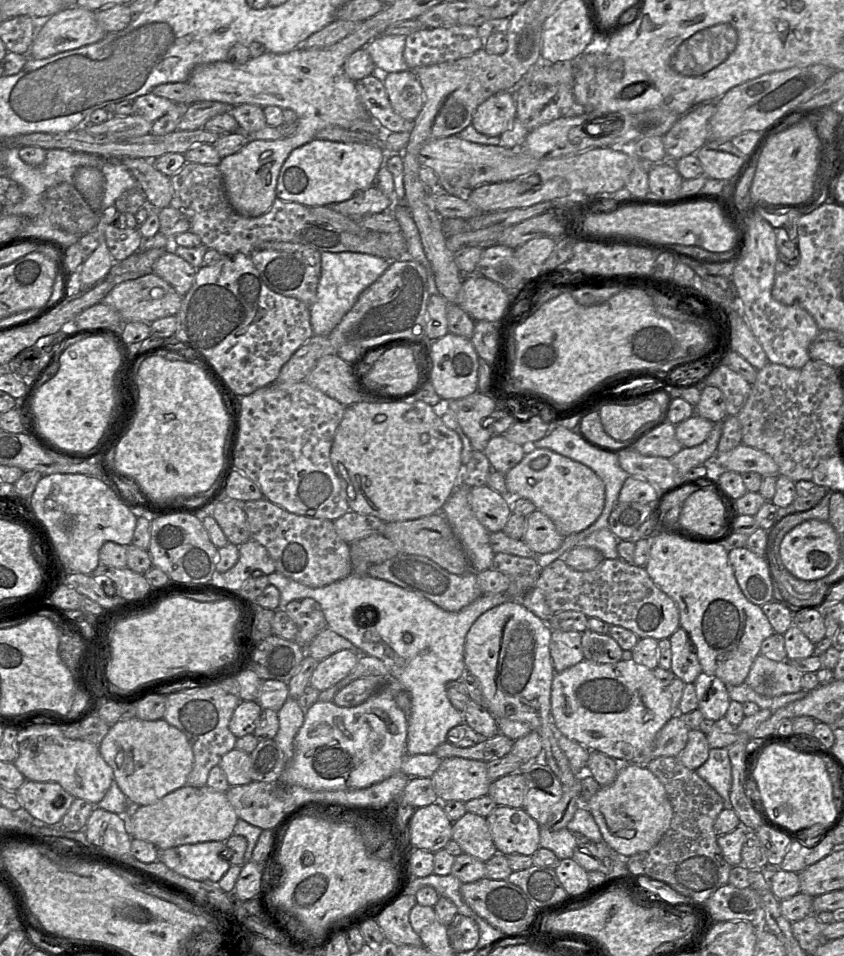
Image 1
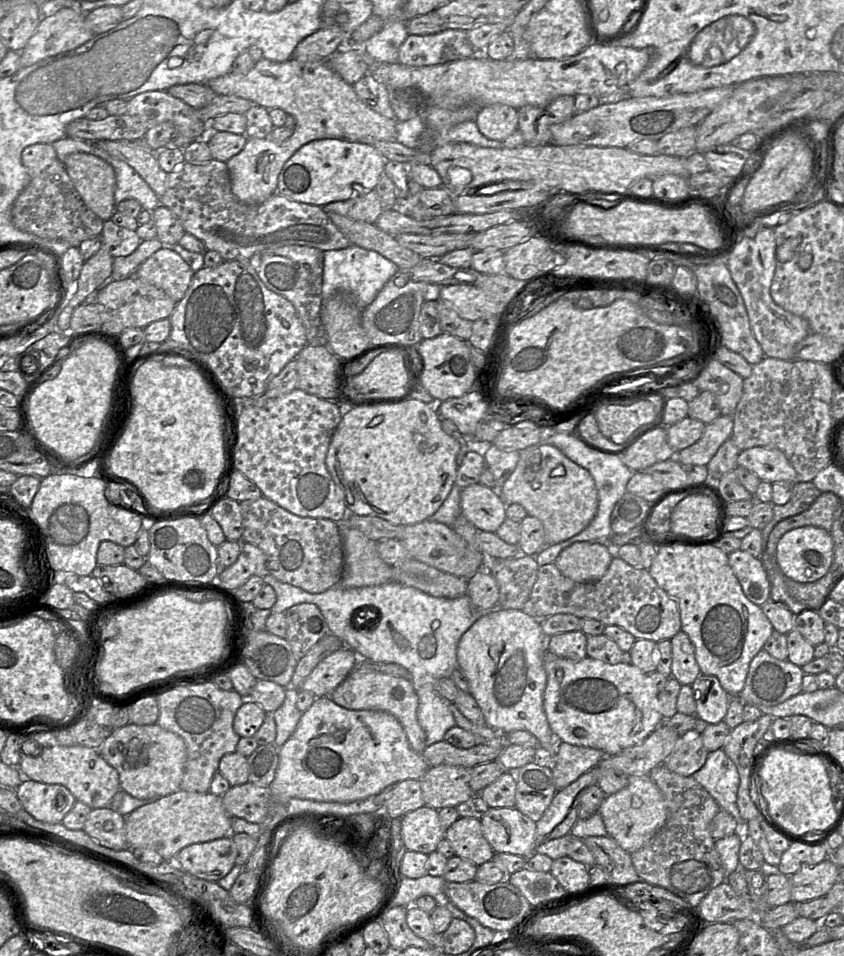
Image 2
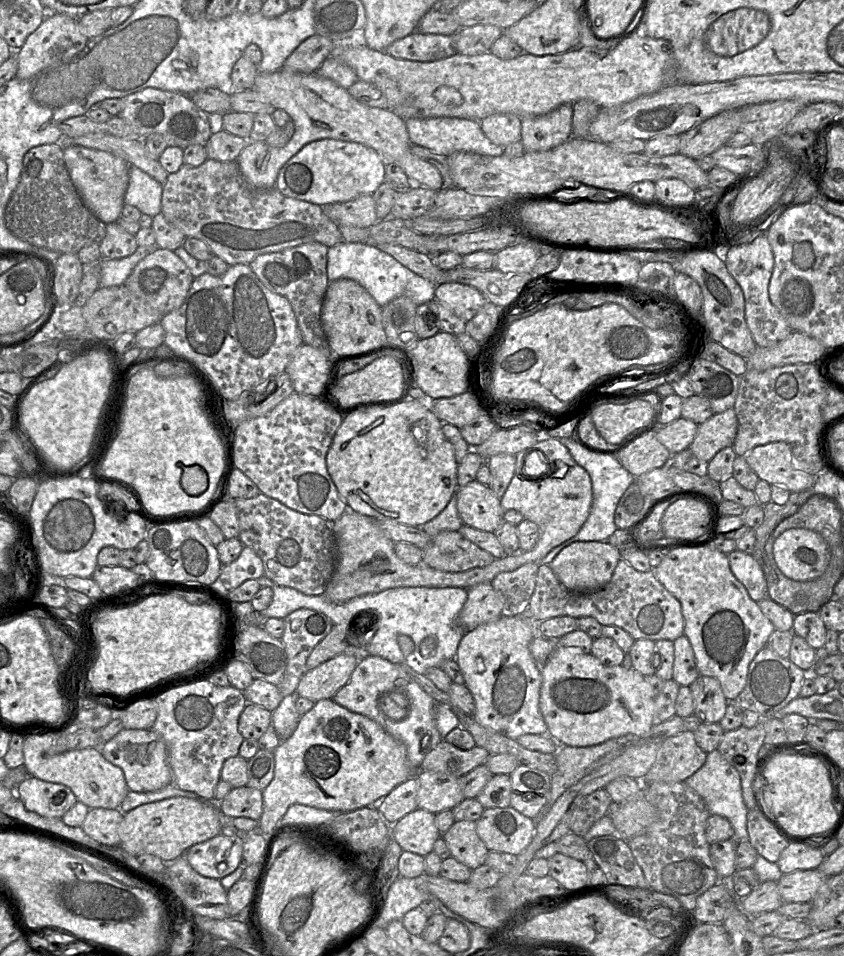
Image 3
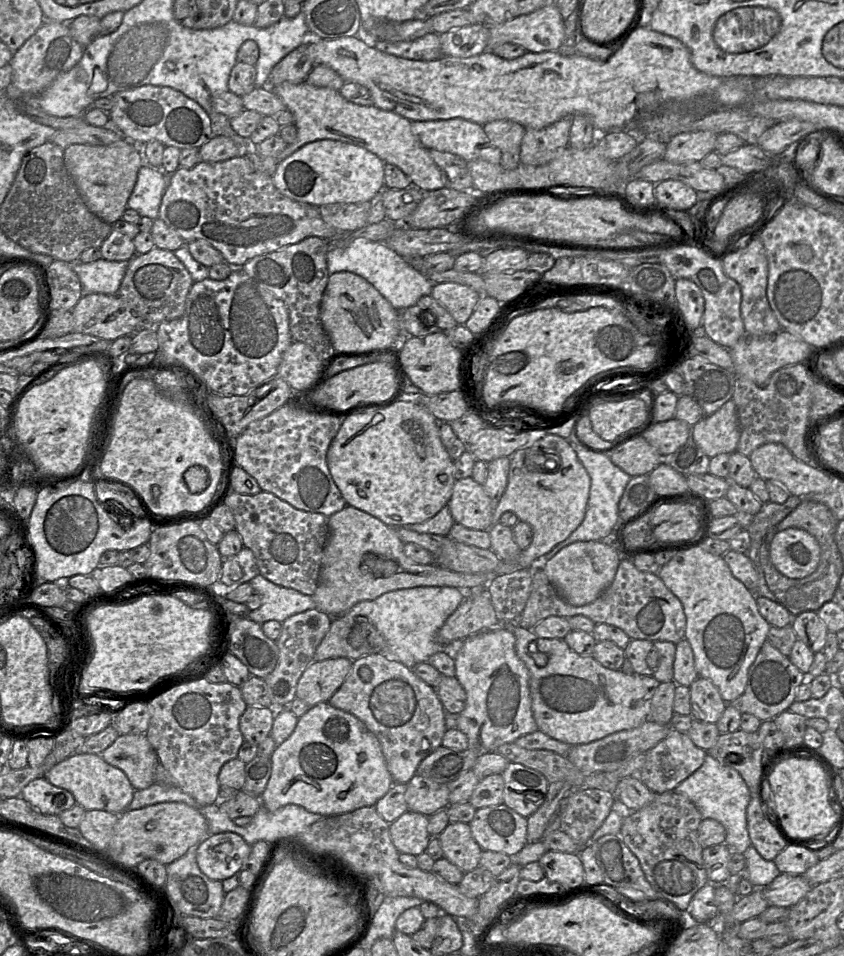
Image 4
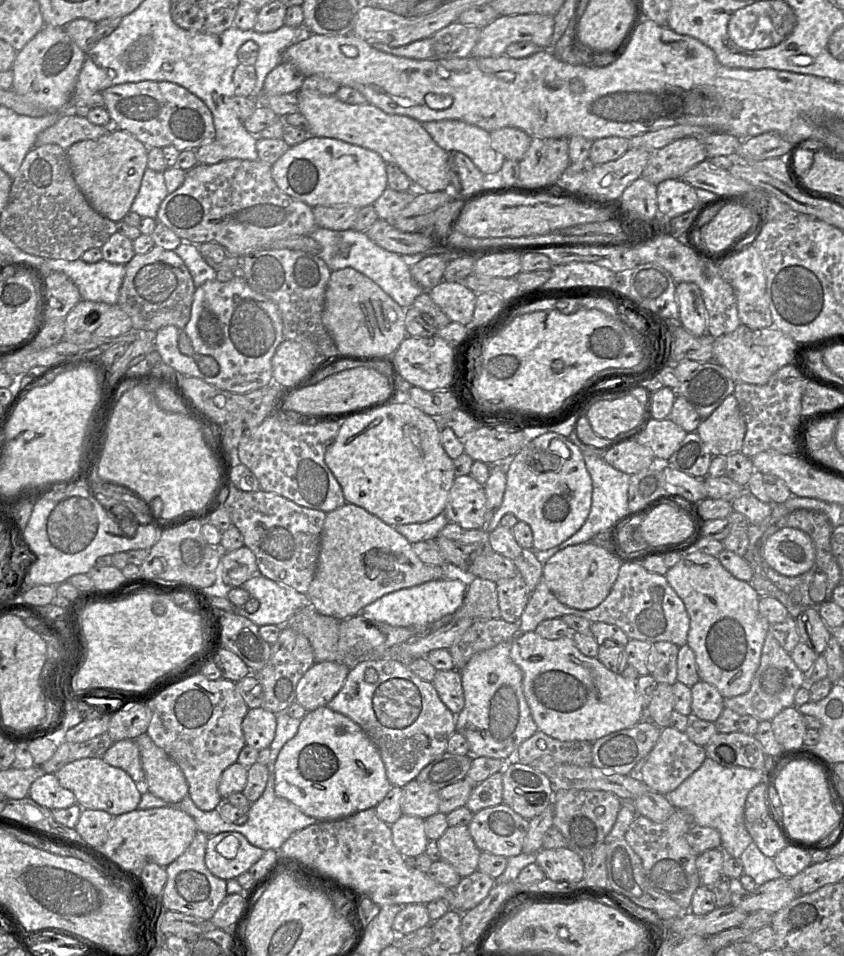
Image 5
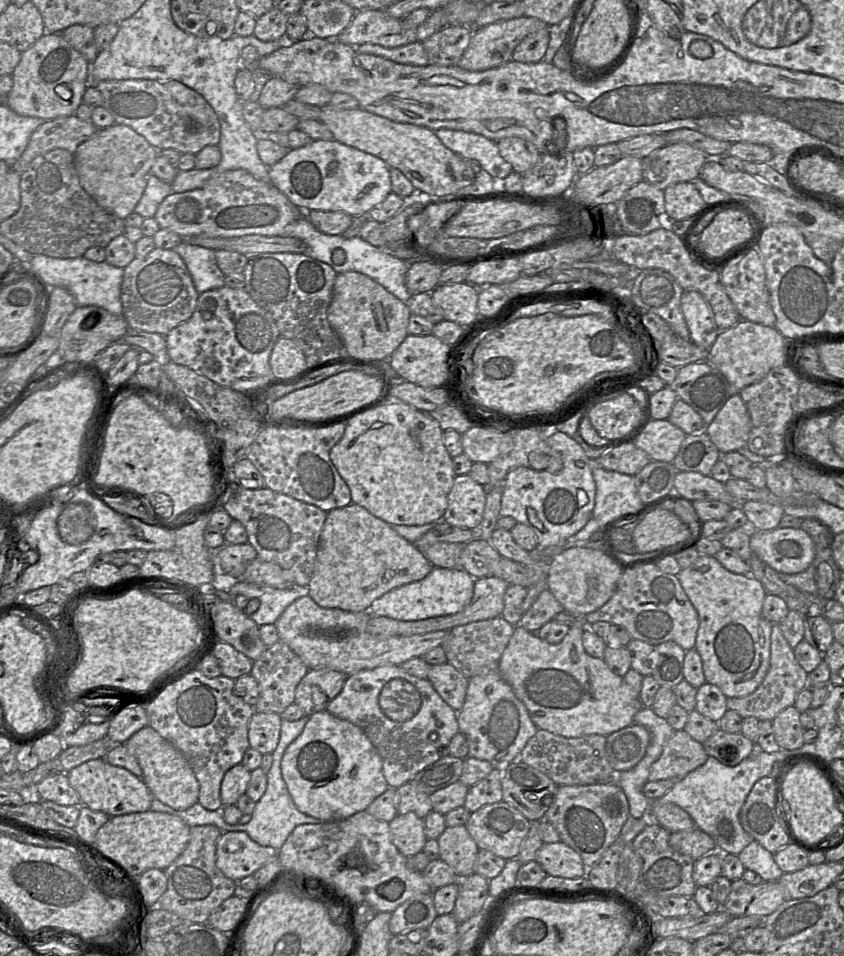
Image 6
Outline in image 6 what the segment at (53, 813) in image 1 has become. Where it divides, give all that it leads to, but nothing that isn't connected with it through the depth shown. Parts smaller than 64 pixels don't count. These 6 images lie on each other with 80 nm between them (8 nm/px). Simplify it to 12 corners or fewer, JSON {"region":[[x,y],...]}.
{"region":[[67,773],[50,775],[33,795],[63,806],[81,806]]}

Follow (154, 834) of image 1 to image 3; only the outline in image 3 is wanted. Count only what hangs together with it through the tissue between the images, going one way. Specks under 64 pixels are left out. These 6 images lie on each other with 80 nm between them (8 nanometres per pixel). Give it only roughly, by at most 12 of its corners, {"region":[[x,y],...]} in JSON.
{"region":[[173,797],[123,814],[120,847],[171,863],[222,833],[220,800]]}

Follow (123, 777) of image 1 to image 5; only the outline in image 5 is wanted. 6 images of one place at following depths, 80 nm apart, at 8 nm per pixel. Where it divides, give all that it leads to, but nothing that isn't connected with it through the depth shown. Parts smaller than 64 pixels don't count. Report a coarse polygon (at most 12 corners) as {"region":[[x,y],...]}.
{"region":[[135,740],[114,742],[102,759],[138,785],[145,772]]}

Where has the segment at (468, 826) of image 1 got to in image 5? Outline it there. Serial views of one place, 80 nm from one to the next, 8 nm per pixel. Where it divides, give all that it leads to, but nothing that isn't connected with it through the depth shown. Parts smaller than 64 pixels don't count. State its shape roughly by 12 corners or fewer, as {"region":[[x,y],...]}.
{"region":[[449,826],[437,840],[441,860],[463,878],[481,851],[468,826]]}

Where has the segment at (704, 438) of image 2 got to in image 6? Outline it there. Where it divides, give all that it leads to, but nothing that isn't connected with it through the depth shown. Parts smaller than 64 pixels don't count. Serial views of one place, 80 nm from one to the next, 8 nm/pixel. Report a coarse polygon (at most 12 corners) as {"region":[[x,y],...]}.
{"region":[[739,394],[705,431],[722,454],[746,447],[751,430]]}

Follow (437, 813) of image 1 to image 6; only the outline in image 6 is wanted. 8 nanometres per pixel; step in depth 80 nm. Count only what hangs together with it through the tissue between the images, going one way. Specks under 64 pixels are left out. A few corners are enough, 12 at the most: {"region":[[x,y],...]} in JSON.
{"region":[[414,813],[389,822],[391,839],[405,857],[427,842],[424,819]]}

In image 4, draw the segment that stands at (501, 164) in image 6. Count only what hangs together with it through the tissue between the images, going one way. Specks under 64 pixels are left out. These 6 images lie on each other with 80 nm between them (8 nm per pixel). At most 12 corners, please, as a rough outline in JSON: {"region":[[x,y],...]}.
{"region":[[463,118],[411,121],[427,149],[500,164],[483,126]]}

